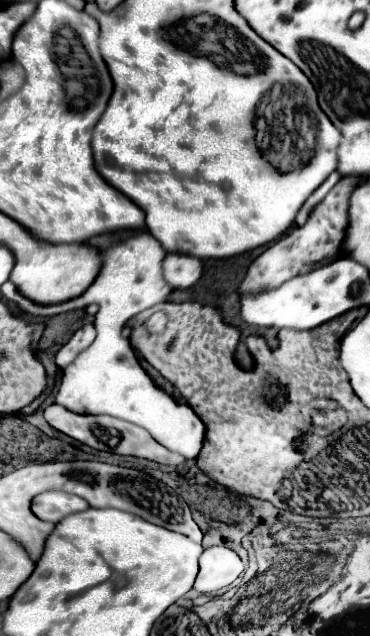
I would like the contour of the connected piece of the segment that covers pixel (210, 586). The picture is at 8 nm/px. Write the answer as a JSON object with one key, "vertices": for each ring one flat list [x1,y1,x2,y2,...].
{"vertices":[[224,546,206,548,200,556,200,572,194,582,194,590,200,594,212,594,224,586,230,586,244,572,244,564,236,552]]}

